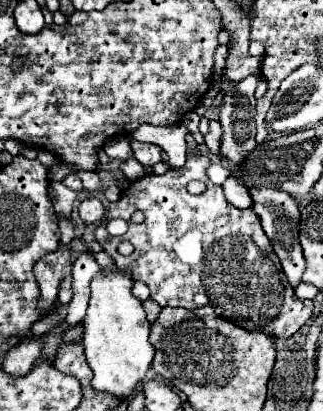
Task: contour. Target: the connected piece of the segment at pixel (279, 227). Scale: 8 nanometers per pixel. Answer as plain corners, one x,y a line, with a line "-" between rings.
251,189
251,197
253,197
253,211
259,215
261,225
273,245
273,251
277,253
281,267
287,275
287,281
297,287
301,283
301,275
305,271
305,259
301,253
301,245
299,245
299,207
297,201
293,197
289,197
283,191
277,189

